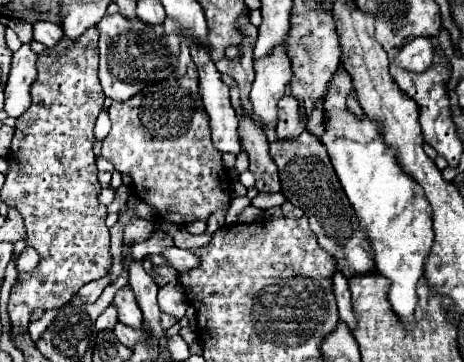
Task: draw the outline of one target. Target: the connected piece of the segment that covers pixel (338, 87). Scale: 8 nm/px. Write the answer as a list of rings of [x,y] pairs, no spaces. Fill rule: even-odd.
[[[338,70],[332,78],[324,114],[326,114],[326,134],[322,144],[328,150],[336,176],[358,216],[360,230],[366,234],[372,246],[372,258],[376,270],[390,278],[388,300],[394,314],[402,320],[406,330],[414,330],[416,318],[414,308],[418,304],[418,282],[424,276],[424,264],[432,250],[432,218],[430,204],[424,198],[422,188],[408,178],[394,160],[394,152],[386,146],[378,132],[378,124],[368,118],[358,120],[346,110],[346,96],[352,90],[352,80],[346,70]]]

